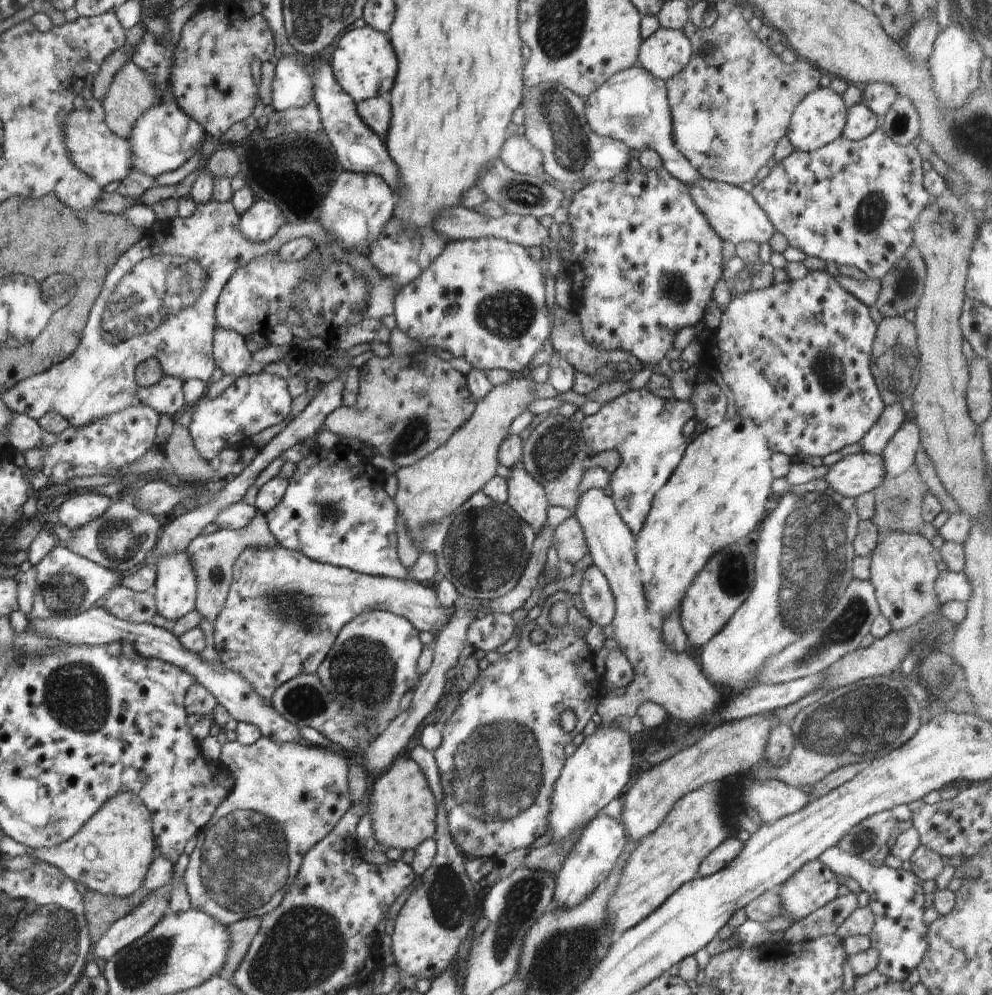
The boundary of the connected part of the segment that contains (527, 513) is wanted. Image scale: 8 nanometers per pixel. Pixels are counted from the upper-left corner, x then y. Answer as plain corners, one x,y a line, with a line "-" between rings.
514,466
506,478
507,503
537,533
546,523
549,506
544,487
522,466

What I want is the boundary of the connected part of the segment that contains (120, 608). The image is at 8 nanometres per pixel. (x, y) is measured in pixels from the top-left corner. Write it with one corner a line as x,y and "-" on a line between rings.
116,585
106,596
104,610
123,621
151,623
157,614
152,591
134,592
124,585

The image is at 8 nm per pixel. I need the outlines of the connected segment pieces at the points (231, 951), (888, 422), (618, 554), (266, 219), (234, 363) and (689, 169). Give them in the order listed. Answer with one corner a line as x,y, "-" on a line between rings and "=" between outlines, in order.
250,916
227,926
230,948
228,948
226,953
226,960
222,969
226,970
228,974
234,974
239,967
242,959
246,956
252,939
258,934
260,925
260,917
=
901,403
885,406
876,424
862,438
862,450
873,455
881,455
892,436
909,419
909,415
=
591,488
583,492
578,499
573,516
577,518
578,524
582,527
589,554
592,562
606,576
609,587
614,595
615,615
611,625
614,630
613,639
619,645
620,650
627,656
628,662
634,671
632,682
626,686
626,692
619,697
604,696
597,713
601,716
602,723
610,723
618,718
618,716
632,717
637,714
641,704
647,702
658,703
664,710
674,716
676,720
682,720
686,724
698,726
704,724
708,720
712,720
715,716
714,708
719,701
720,694
712,684
702,675
700,665
688,654
688,652
679,653
673,651
670,647
666,647
662,632
663,619
660,613
653,613
649,609
649,602
645,597
645,590
641,583
641,574
637,565
637,538
632,531
624,524
620,518
617,508
614,506
613,500
609,497
607,491
601,488
=
254,201
254,204
239,216
238,228
252,242
262,242
274,236
284,225
286,218
276,204
=
216,327
213,332
212,352
218,374
244,376
252,360
252,353
245,345
245,337
233,330
=
630,67
629,69
617,72
606,82
603,82
593,93
585,99
585,119
587,125
601,137
610,137
629,146
630,150
642,151
646,148
654,149
662,159
662,168
666,169
676,180
685,185
697,181
701,175
687,161
687,158
676,148
673,137
673,122
671,119
670,105
667,99
666,83
642,67

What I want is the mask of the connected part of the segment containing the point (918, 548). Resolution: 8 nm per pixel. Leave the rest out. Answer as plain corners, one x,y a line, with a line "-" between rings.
892,530
877,542
877,545
871,552
870,560
868,581
874,587
880,614
888,619
894,631
901,631
915,625
923,616
938,612
940,604
934,585
940,571
936,567
938,561
936,550
934,550
927,538
906,530

